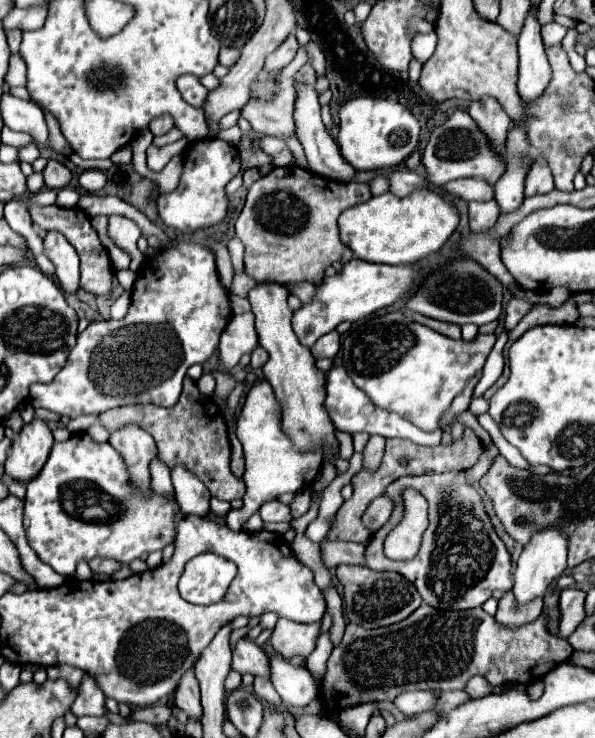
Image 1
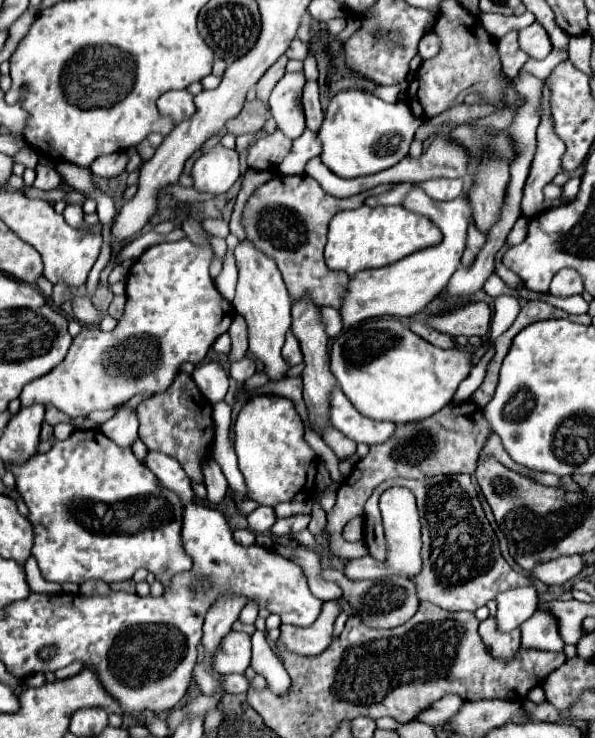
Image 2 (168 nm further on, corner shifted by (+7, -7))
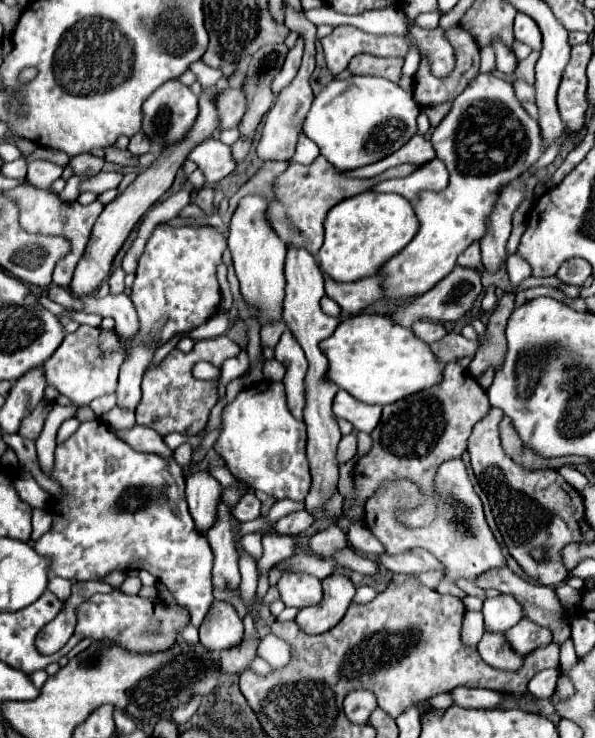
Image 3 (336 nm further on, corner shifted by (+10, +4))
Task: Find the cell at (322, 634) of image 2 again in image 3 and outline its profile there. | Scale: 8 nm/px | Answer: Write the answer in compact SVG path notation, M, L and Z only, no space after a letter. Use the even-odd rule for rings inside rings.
M338 570L322 580L324 598L318 606L308 606L298 612L296 624L306 634L324 634L334 628L346 614L350 600L356 592L352 582Z

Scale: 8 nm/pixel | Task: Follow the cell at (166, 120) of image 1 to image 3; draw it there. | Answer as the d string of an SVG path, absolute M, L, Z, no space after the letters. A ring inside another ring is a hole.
M138 132L130 138L130 144L128 144L128 150L134 154L134 156L140 156L140 154L146 154L150 152L150 146L152 142L148 142L148 136L144 136L144 132Z

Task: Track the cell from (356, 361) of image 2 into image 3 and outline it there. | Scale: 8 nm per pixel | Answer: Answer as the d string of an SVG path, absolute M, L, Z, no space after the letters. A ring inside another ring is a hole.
M356 314L342 320L334 334L320 342L328 358L328 378L338 388L366 404L392 404L404 396L412 396L424 388L434 388L442 380L444 364L410 328L394 324L388 314Z

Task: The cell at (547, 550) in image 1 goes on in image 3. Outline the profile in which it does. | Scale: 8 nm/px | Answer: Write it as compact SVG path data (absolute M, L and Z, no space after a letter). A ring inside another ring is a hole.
M498 594L494 598L484 600L484 624L488 632L506 632L512 628L522 616L524 610L520 608L520 602L512 594Z

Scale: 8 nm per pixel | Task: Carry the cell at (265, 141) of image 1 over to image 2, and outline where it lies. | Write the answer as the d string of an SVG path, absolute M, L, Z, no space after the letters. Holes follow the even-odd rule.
M305 129L303 135L299 139L293 141L293 149L287 155L287 159L279 165L279 173L281 175L303 175L305 173L305 165L317 157L317 153L321 151L319 147L319 139L315 135L315 131Z

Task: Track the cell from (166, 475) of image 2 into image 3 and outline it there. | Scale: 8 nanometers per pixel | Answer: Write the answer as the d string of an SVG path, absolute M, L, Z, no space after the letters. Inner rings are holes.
M134 426L130 430L122 430L122 432L116 432L118 438L122 438L126 444L130 444L134 450L138 452L148 452L148 454L158 454L158 456L164 456L166 460L172 458L172 450L166 446L164 438L154 432L152 428L146 428L146 426Z

